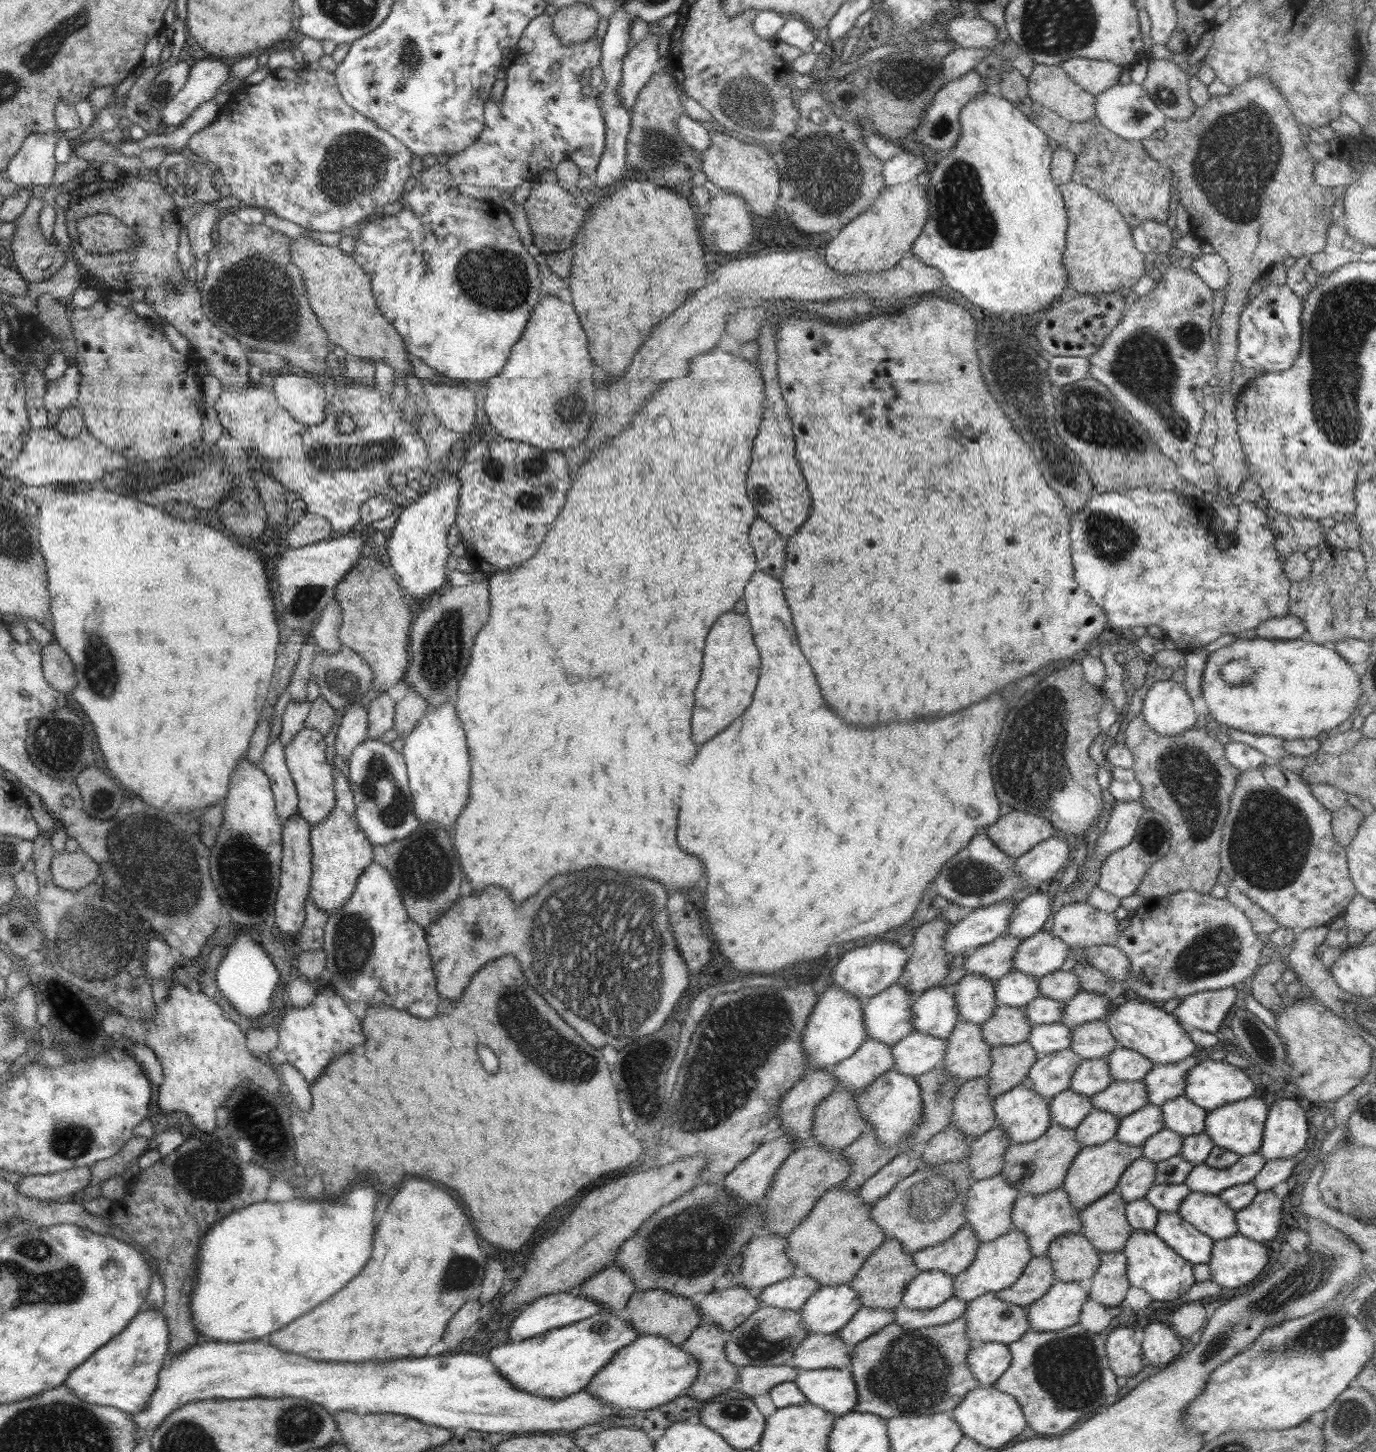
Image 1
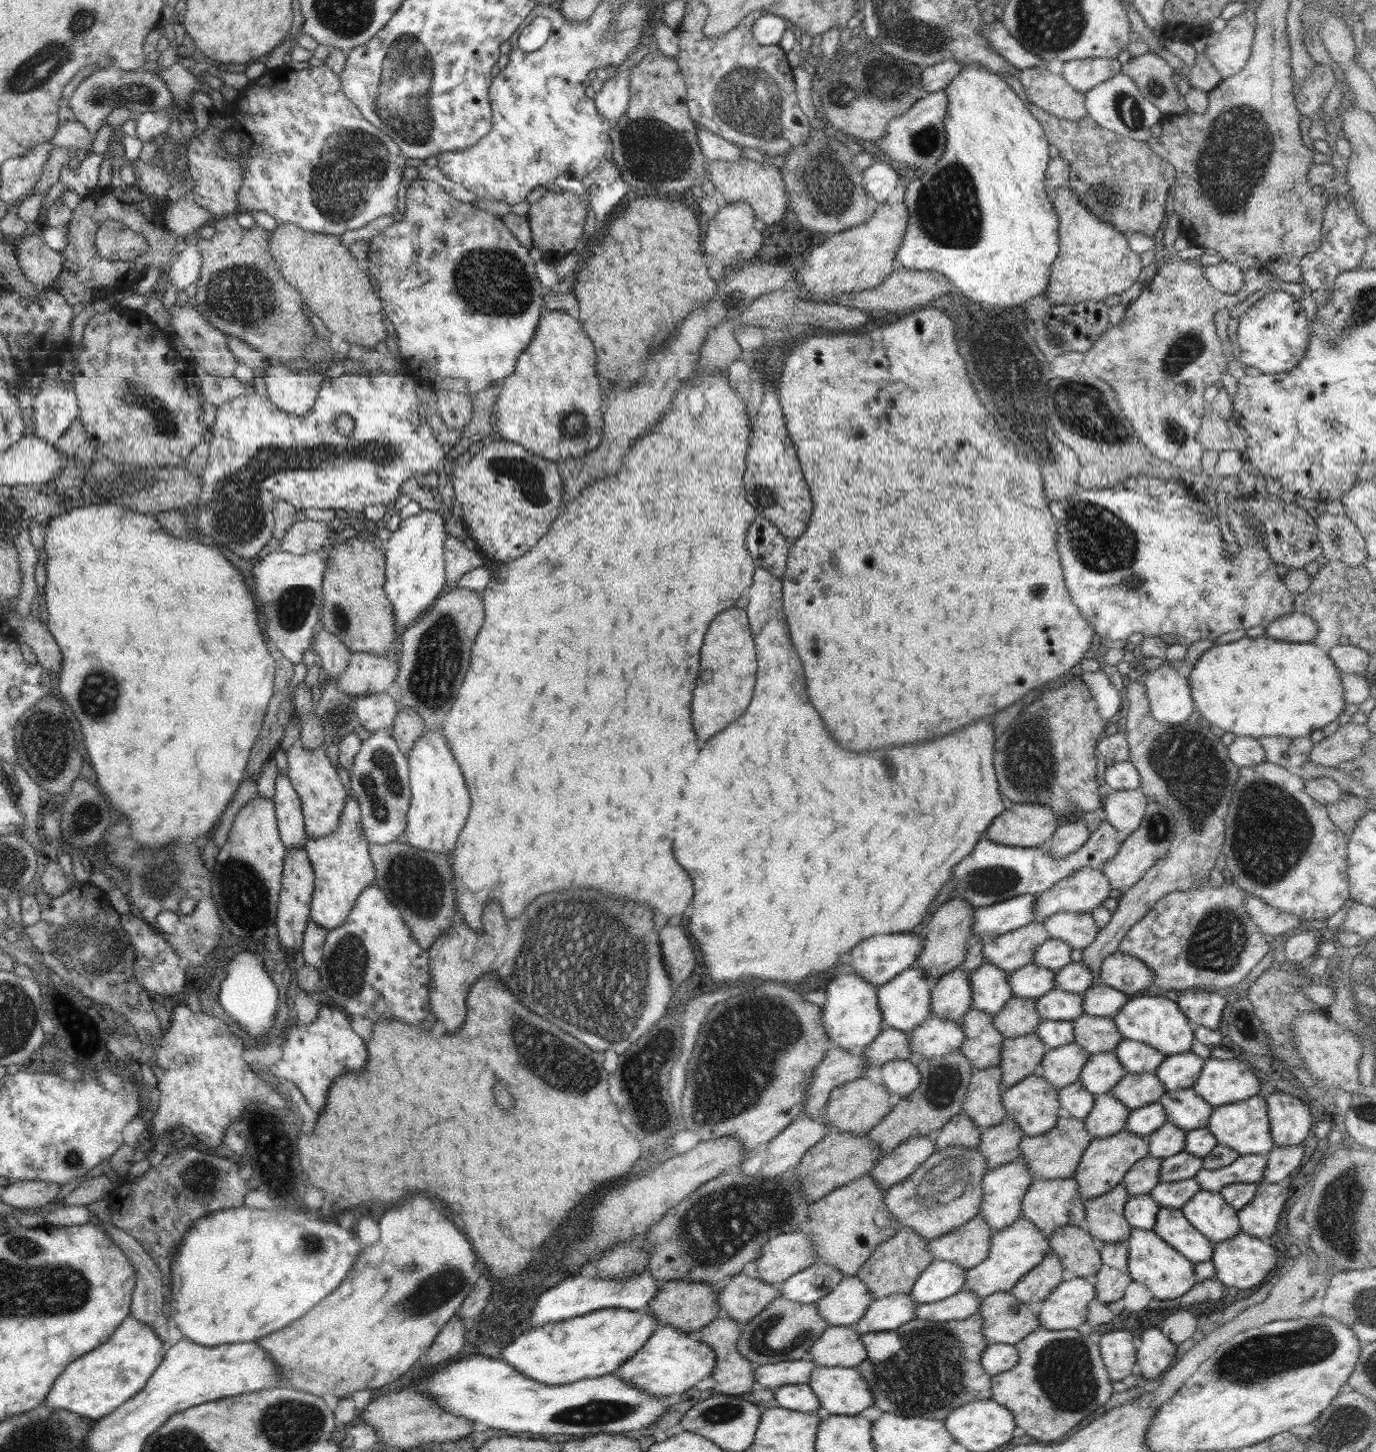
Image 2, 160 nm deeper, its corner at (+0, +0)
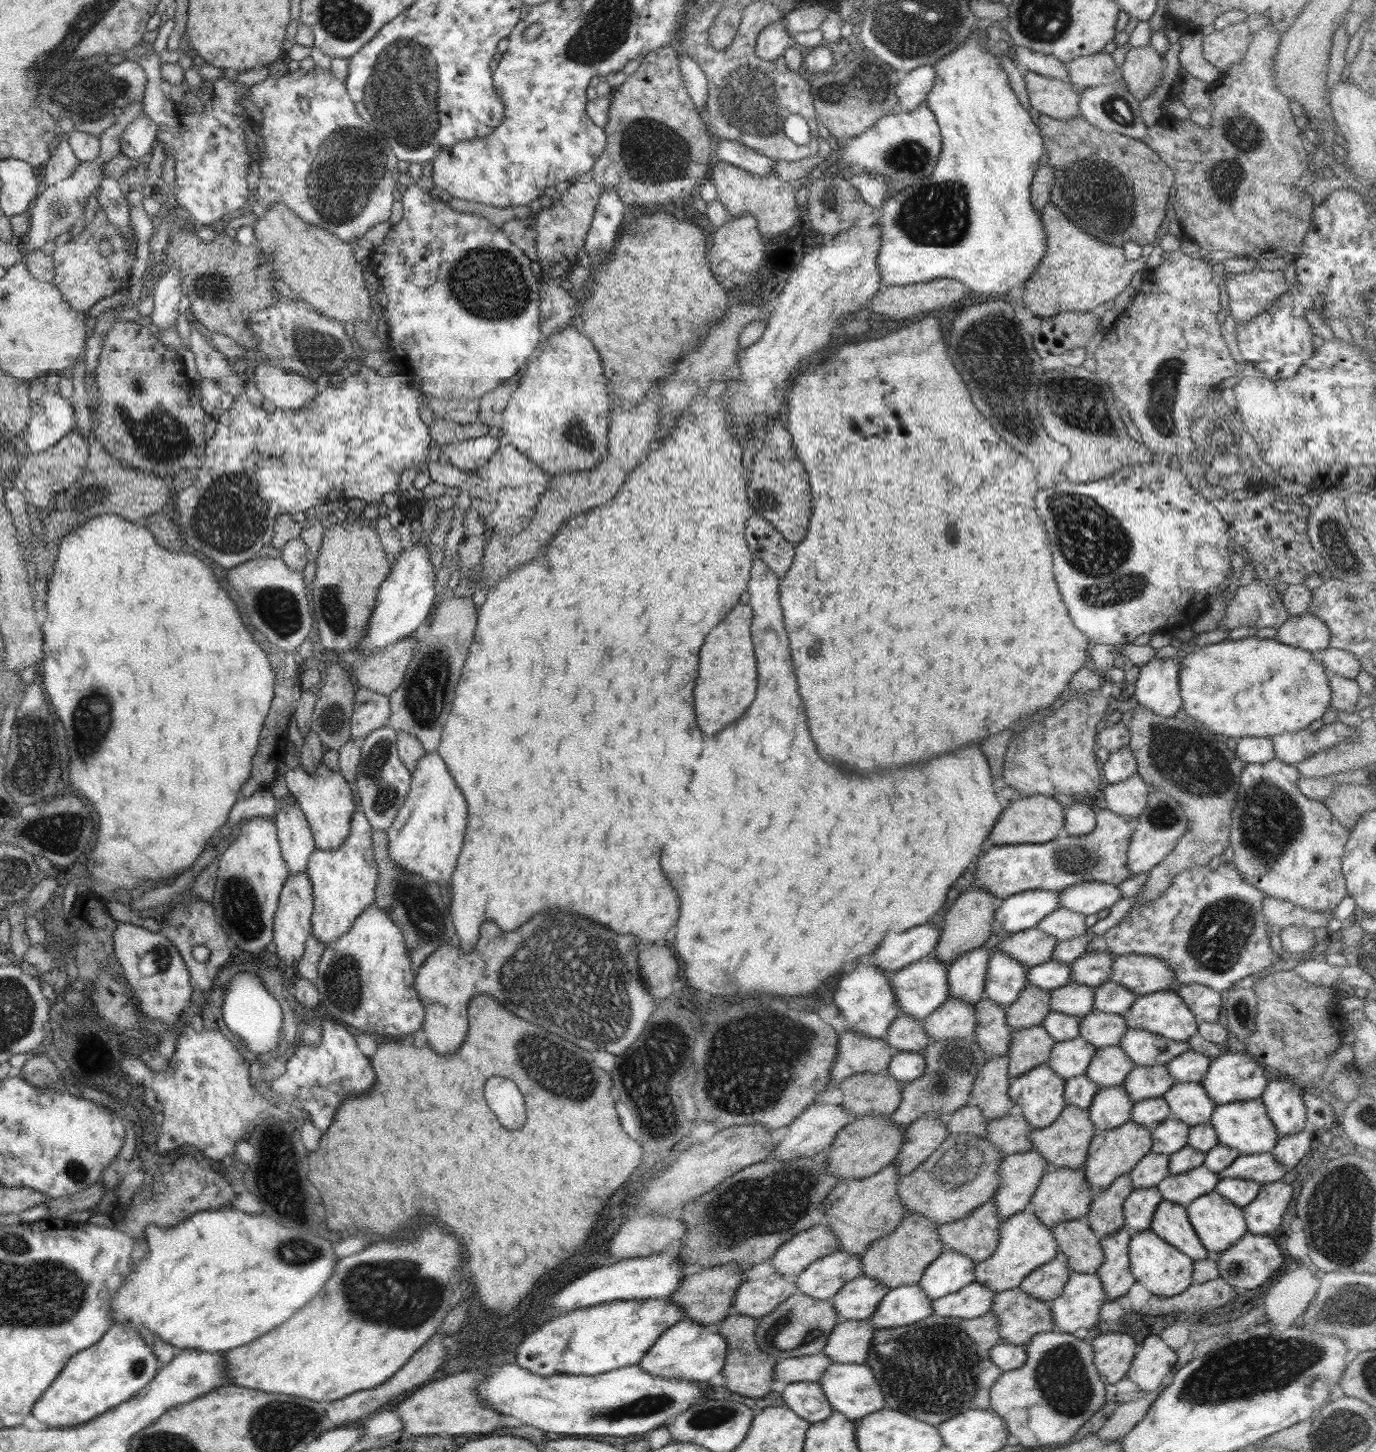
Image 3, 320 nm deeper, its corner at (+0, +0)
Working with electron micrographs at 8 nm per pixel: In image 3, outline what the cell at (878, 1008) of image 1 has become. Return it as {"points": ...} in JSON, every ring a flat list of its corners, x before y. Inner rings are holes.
{"points":[[932,955,915,963,907,964,906,967,889,975,890,986,892,986,897,998,897,1005,901,1013,917,1021,922,1021,930,1016,950,997,948,982,948,966,940,964]]}

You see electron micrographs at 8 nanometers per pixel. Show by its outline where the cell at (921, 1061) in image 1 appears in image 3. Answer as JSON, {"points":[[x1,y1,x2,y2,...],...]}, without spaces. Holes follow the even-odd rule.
{"points":[[949,997,930,1016,922,1020,925,1031,932,1040,954,1040,975,1034,974,1005,968,1006,958,998]]}

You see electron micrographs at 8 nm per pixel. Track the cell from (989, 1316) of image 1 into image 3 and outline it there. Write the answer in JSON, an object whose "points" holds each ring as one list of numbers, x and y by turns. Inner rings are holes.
{"points":[[1019,1286,995,1293,991,1312,998,1317,1002,1342,1024,1345,1039,1332,1057,1330,1052,1320,1050,1304,1029,1295]]}

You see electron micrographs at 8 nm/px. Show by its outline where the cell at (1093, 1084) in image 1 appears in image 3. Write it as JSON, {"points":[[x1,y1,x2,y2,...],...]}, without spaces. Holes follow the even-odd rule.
{"points":[[1119,1045,1097,1049,1085,1075,1098,1089,1122,1085,1135,1068,1134,1062]]}

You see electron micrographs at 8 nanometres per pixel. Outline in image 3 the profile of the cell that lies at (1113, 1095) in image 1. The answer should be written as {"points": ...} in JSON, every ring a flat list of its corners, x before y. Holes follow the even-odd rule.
{"points":[[1166,1065,1135,1066,1122,1086,1126,1089,1128,1096,1136,1102,1147,1098,1162,1097,1175,1082,1175,1078,1168,1074]]}

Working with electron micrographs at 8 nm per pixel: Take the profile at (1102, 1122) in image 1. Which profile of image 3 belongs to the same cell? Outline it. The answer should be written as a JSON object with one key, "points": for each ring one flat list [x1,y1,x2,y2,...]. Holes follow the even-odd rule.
{"points":[[1122,1085,1097,1089,1087,1110,1096,1132,1118,1128,1129,1121,1133,1103]]}

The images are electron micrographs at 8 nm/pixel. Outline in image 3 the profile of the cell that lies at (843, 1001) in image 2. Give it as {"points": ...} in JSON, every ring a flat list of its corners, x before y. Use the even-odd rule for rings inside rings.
{"points":[[872,962,860,963,852,974,842,976,835,991,834,1004,848,1023,849,1030,856,1031,872,1038,887,1039,888,1029,894,1019,901,1013,897,1005,895,992,890,986,889,975]]}

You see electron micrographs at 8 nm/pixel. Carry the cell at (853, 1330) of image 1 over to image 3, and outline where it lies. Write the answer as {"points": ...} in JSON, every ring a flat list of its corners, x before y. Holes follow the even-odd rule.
{"points":[[918,1284,889,1289,870,1320,875,1328,900,1328,933,1314,933,1300]]}

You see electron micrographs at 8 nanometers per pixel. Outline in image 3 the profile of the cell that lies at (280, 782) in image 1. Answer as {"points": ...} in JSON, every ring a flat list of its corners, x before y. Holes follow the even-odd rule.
{"points":[[286,804,275,816,281,855,289,872,305,872,315,840,307,818,298,805]]}

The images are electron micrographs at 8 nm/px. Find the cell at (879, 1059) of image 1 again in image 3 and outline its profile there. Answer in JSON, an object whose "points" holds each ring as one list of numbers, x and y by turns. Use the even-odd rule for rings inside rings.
{"points":[[900,1013,890,1025,885,1041,895,1053,919,1053,929,1045,932,1038,925,1031,922,1021,914,1020,907,1017,904,1013]]}

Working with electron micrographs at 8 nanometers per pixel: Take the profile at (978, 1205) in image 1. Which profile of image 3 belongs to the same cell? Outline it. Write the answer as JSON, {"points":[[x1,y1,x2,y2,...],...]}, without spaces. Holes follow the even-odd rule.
{"points":[[1034,1150,1003,1158,999,1166,999,1187,992,1198,1001,1220,1029,1210,1033,1194,1048,1169,1047,1160]]}

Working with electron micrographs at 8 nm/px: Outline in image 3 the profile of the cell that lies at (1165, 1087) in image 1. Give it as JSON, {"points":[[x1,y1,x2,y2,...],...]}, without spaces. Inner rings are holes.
{"points":[[1190,1049,1170,1060,1166,1064,1166,1070,1178,1083,1200,1083,1206,1076,1210,1062,1212,1062,1212,1058,1209,1056]]}

